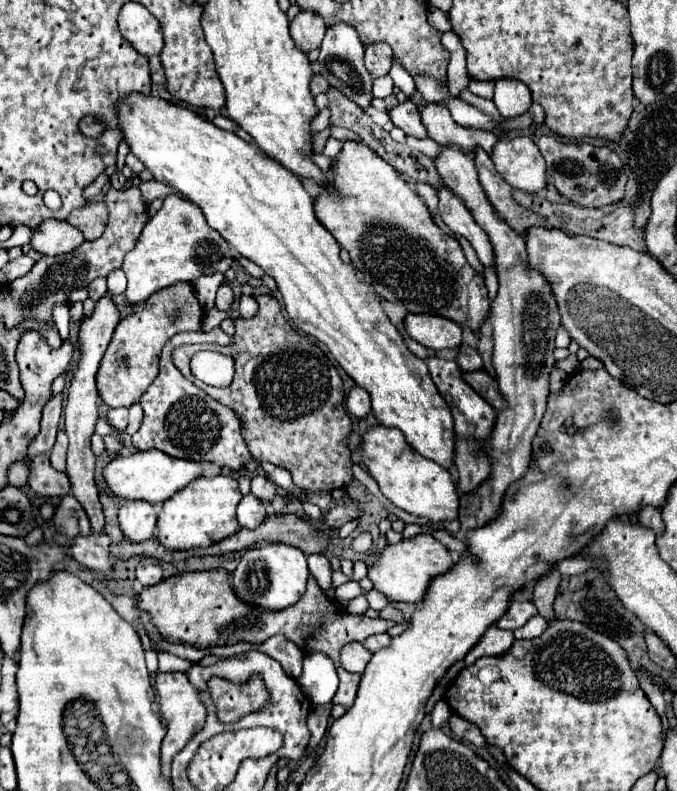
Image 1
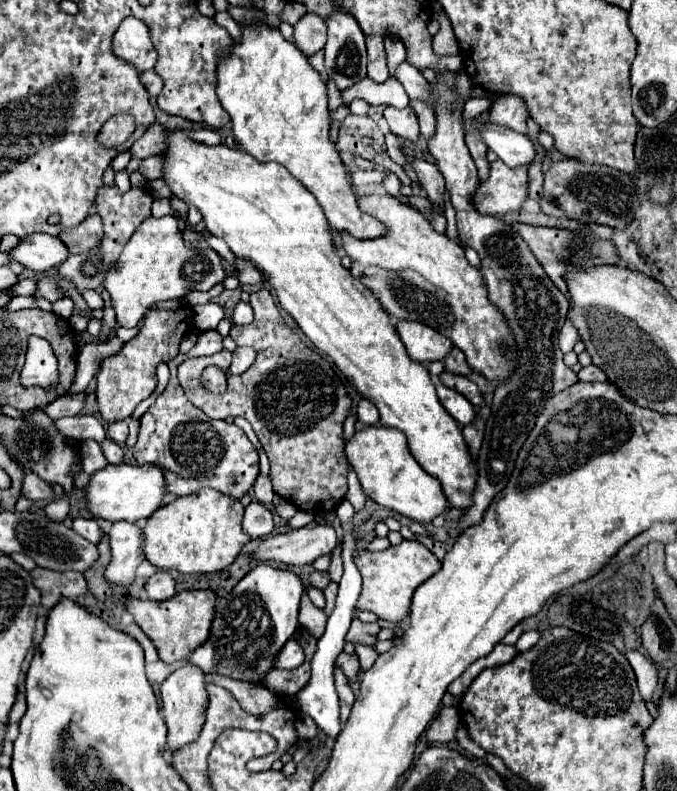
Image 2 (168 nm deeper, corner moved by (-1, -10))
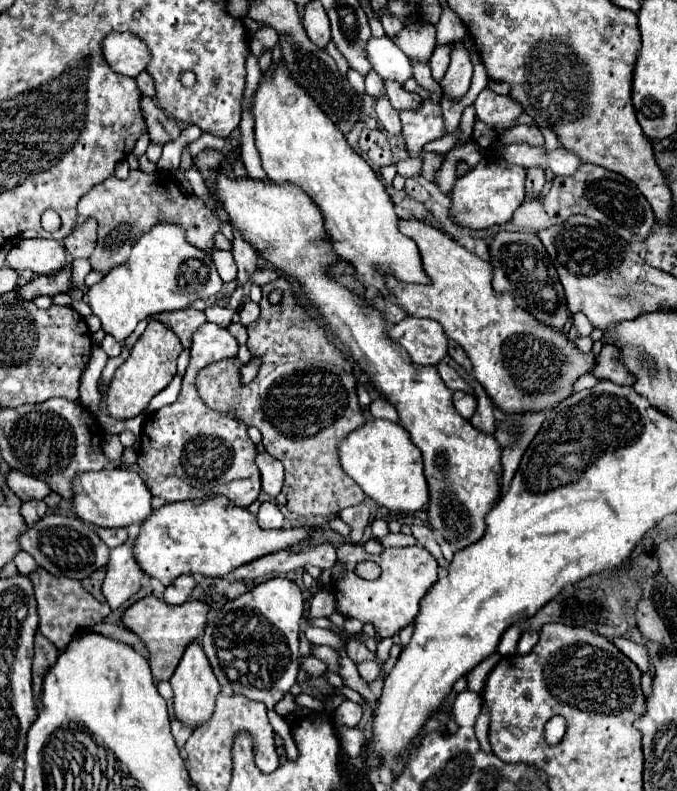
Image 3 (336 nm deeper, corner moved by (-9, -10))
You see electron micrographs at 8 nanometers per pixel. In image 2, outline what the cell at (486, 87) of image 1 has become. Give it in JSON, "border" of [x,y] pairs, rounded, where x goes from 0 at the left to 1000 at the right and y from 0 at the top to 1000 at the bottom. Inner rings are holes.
{"border":[[[693,124],[687,129],[684,144],[687,144],[687,149],[705,149],[708,144],[719,142],[722,137],[725,137],[725,129],[719,124]]]}

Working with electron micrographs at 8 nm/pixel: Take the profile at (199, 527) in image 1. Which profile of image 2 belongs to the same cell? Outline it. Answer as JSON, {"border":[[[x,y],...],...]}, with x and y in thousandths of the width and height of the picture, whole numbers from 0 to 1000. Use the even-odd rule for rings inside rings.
{"border":[[[297,617],[291,625],[261,630],[238,640],[217,655],[211,665],[211,700],[238,721],[261,721],[267,726],[326,723],[371,683],[356,670],[359,637],[315,617]]]}

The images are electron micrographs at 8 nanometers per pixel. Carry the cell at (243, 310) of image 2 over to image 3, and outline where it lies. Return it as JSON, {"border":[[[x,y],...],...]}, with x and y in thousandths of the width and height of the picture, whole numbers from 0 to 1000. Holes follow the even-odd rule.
{"border":[[[362,382],[359,387],[356,387],[356,392],[353,392],[353,399],[356,399],[356,410],[359,412],[368,412],[371,407],[377,407],[380,405],[380,399],[383,399],[383,384],[377,384],[377,382]]]}

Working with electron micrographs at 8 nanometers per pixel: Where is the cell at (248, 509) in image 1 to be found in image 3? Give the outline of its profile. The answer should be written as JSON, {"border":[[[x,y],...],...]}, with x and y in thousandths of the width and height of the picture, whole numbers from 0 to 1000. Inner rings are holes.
{"border":[[[388,635],[380,650],[380,660],[388,670],[400,670],[400,668],[415,668],[418,665],[418,650],[412,645],[412,640],[406,635]]]}

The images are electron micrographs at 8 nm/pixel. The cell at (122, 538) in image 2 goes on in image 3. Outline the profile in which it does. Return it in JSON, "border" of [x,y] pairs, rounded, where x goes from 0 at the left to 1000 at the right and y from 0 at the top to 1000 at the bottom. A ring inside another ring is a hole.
{"border":[[[188,683],[164,695],[158,728],[152,736],[152,751],[164,771],[173,771],[185,759],[191,759],[208,743],[208,733],[214,723],[196,703],[196,690],[199,685]]]}

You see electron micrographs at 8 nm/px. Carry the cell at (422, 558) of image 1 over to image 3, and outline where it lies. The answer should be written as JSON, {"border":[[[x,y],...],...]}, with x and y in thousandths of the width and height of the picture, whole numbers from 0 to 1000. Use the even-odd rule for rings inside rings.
{"border":[[[504,688],[498,693],[501,710],[510,713],[513,723],[504,736],[495,738],[495,753],[498,753],[498,774],[516,781],[527,781],[533,786],[548,786],[554,796],[572,807],[589,799],[592,794],[604,791],[616,774],[619,761],[625,751],[645,736],[645,708],[622,690],[601,690],[601,693],[572,693],[566,700],[542,700],[533,688]],[[551,708],[563,716],[563,728],[551,736],[536,733],[524,726],[524,716],[530,710]]]}

